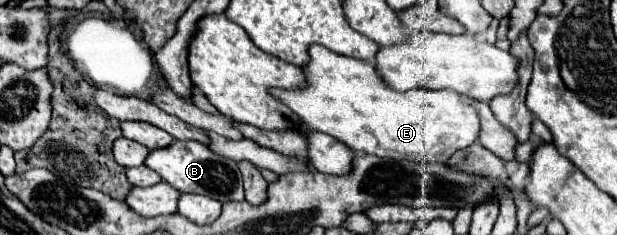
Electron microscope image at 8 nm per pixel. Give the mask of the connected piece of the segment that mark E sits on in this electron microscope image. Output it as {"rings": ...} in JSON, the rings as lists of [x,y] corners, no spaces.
{"rings":[[[320,44],[310,46],[310,60],[302,66],[304,86],[296,90],[274,88],[270,94],[290,106],[294,114],[302,118],[302,122],[310,130],[320,130],[340,140],[354,152],[374,154],[380,158],[396,158],[396,160],[412,160],[412,162],[445,163],[456,150],[470,146],[478,136],[478,114],[470,108],[460,94],[450,90],[424,90],[414,88],[406,92],[398,92],[382,84],[376,76],[374,66],[370,62],[362,62],[356,58],[346,58],[336,54]]]}

